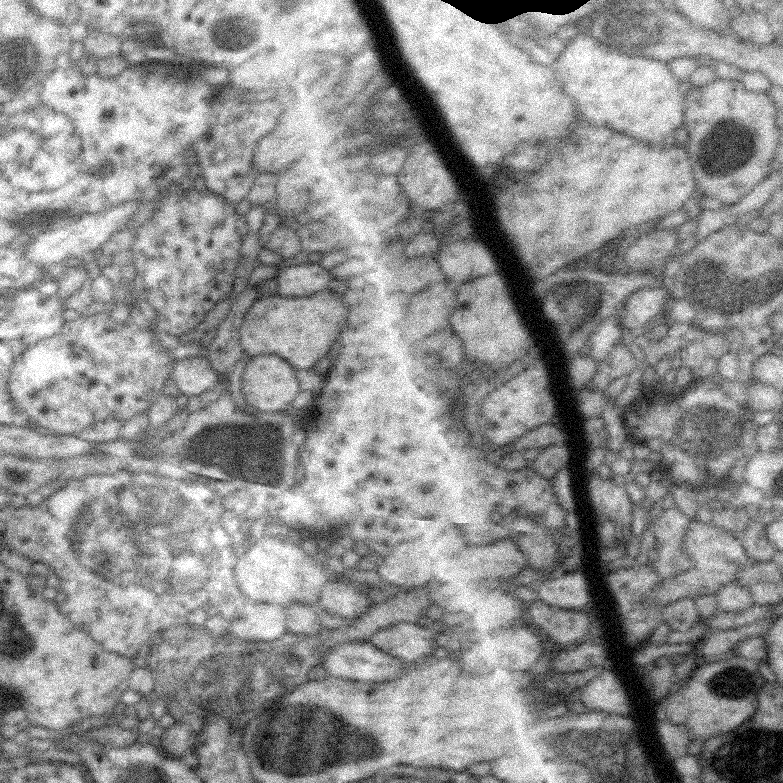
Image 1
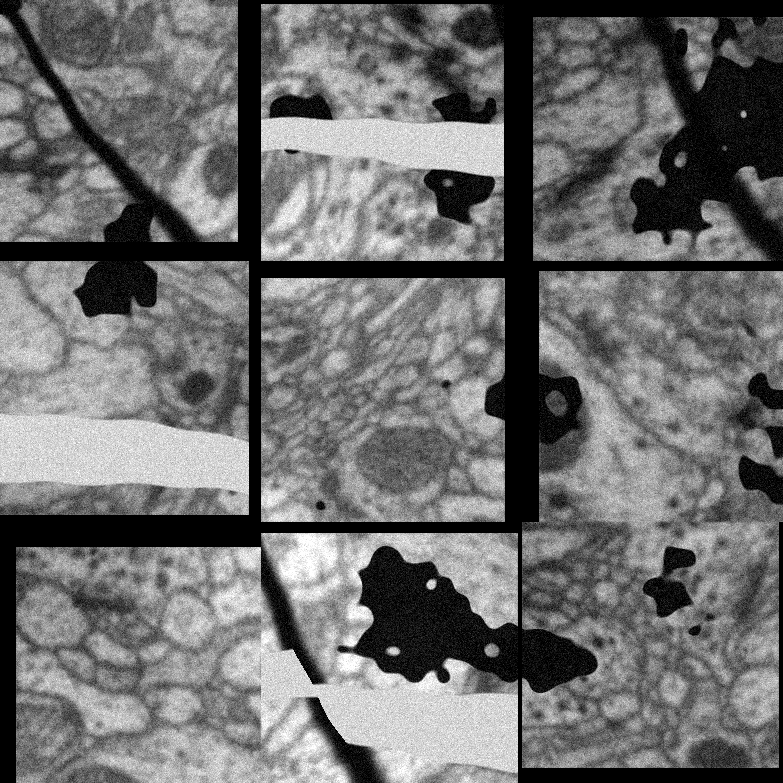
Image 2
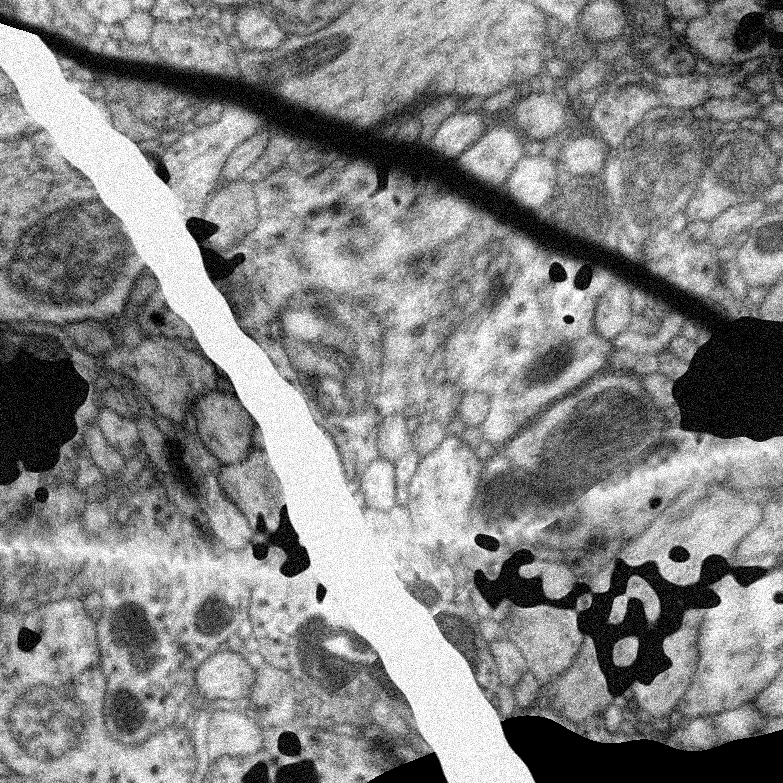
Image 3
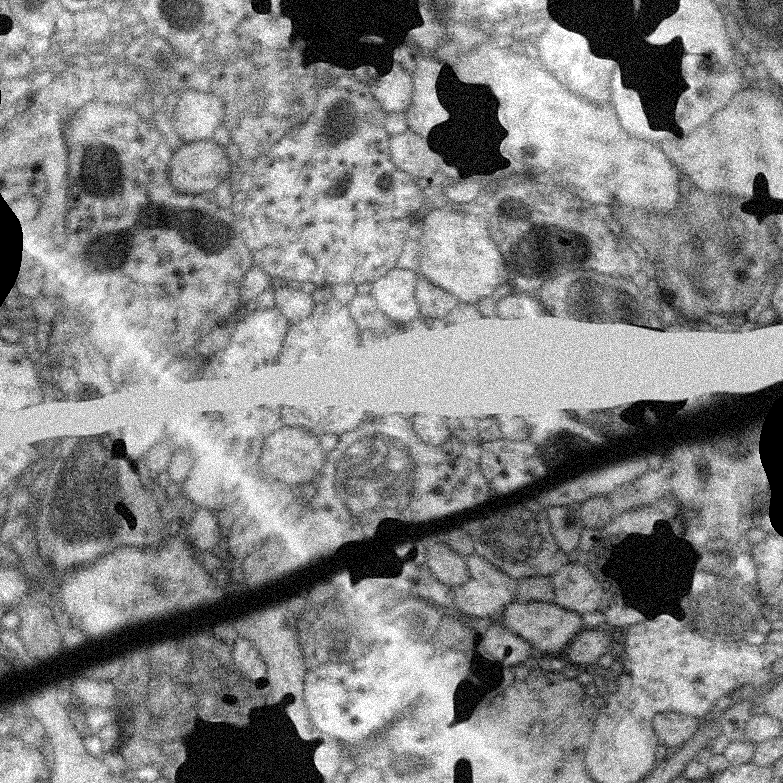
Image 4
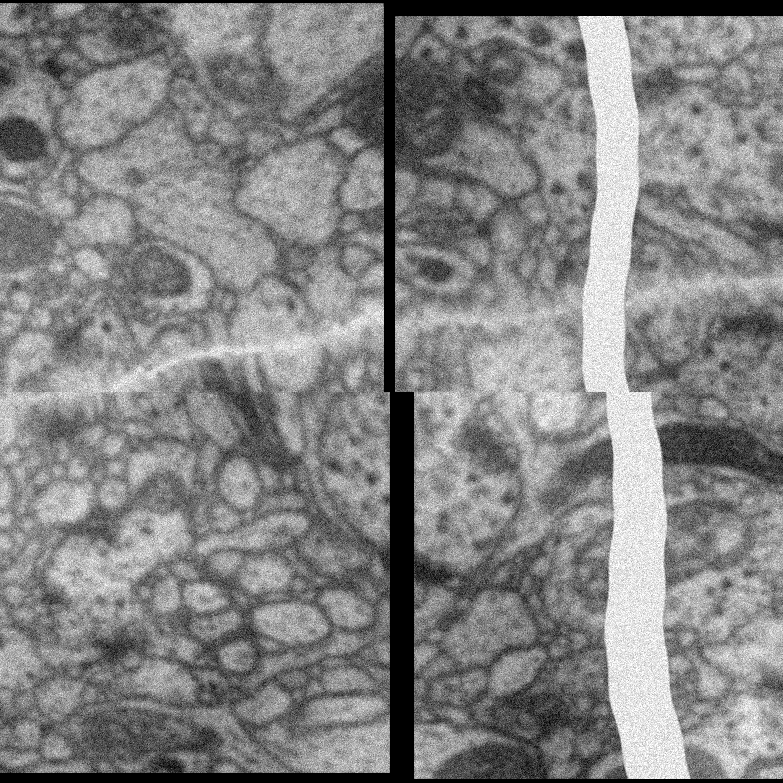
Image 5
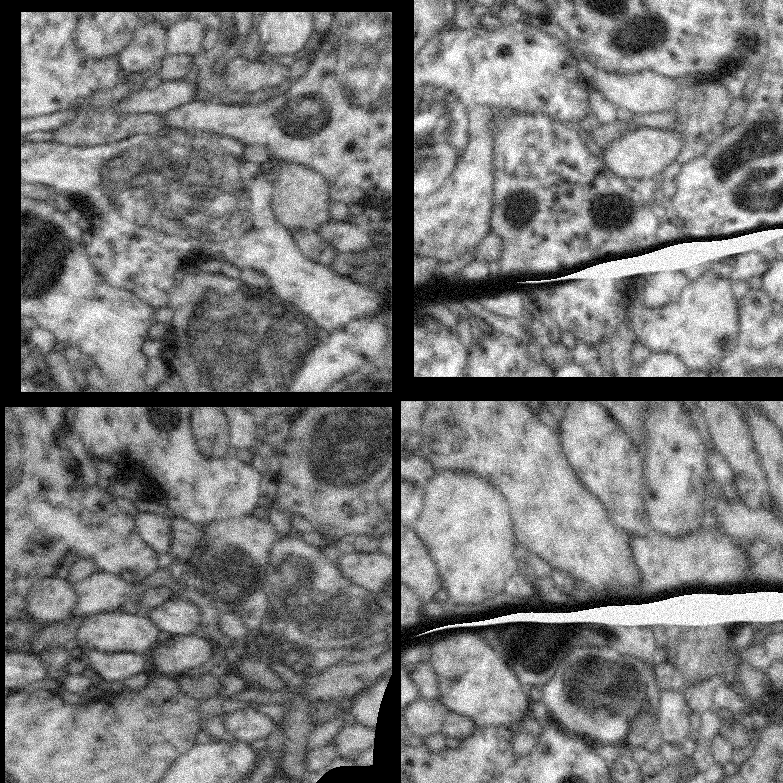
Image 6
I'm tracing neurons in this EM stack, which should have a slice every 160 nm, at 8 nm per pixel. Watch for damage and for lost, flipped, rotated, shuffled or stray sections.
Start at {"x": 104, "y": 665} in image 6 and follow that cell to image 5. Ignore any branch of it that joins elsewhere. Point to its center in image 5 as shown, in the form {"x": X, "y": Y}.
{"x": 238, "y": 657}

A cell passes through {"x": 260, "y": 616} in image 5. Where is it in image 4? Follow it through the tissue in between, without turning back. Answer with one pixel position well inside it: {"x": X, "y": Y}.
{"x": 545, "y": 626}

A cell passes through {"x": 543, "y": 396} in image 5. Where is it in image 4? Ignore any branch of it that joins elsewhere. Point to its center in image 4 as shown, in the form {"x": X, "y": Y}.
{"x": 294, "y": 456}

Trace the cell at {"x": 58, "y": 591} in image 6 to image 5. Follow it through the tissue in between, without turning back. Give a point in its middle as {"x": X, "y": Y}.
{"x": 345, "y": 607}

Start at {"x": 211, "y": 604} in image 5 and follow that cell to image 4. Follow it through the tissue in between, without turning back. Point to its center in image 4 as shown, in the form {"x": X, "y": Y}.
{"x": 575, "y": 588}

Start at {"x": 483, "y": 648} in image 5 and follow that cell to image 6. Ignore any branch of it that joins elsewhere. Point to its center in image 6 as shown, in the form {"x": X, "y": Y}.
{"x": 299, "y": 197}

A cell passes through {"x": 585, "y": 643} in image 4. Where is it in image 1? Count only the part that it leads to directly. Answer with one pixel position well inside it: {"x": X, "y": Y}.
{"x": 563, "y": 627}

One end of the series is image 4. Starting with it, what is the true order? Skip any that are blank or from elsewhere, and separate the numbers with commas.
4, 3, 6, 2, 1, 5

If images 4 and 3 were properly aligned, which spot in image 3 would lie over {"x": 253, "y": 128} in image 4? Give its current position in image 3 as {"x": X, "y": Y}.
{"x": 265, "y": 695}

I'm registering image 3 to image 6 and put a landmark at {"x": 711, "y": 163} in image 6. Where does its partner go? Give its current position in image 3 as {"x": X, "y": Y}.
{"x": 298, "y": 659}

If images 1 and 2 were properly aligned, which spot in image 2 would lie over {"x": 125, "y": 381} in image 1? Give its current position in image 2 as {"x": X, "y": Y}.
{"x": 622, "y": 673}

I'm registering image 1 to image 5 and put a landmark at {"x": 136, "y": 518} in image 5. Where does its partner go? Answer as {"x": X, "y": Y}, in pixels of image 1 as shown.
{"x": 612, "y": 548}

